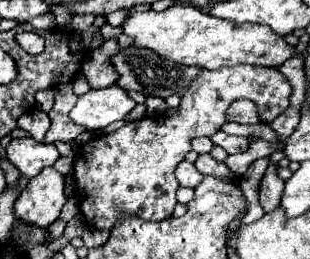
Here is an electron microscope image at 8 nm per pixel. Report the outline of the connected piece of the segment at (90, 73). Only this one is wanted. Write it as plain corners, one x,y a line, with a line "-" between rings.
109,38
83,64
81,72
83,72
83,76
85,76
85,80
89,82
91,88
107,88
115,82
117,74
115,74
115,68
111,66
111,62
109,62
109,58
111,58
111,54
115,54
115,50
119,50
117,38

